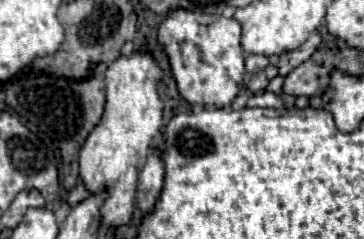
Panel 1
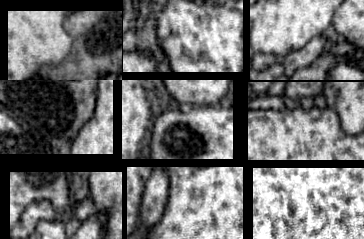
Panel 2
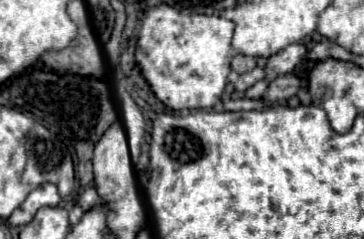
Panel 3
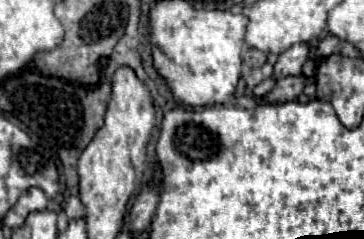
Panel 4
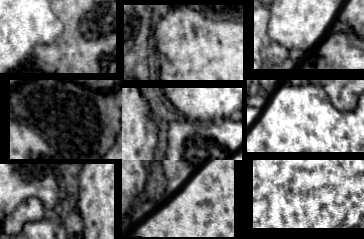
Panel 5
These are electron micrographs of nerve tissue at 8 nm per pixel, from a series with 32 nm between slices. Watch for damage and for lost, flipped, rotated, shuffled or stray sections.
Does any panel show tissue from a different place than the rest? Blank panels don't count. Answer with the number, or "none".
none

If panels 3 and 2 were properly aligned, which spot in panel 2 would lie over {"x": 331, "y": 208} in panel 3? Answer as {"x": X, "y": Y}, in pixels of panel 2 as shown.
{"x": 346, "y": 215}

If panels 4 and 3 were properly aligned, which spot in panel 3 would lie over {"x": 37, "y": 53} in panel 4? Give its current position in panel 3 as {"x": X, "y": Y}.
{"x": 47, "y": 50}

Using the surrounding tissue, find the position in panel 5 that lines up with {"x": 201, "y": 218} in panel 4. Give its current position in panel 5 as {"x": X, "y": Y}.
{"x": 182, "y": 209}

